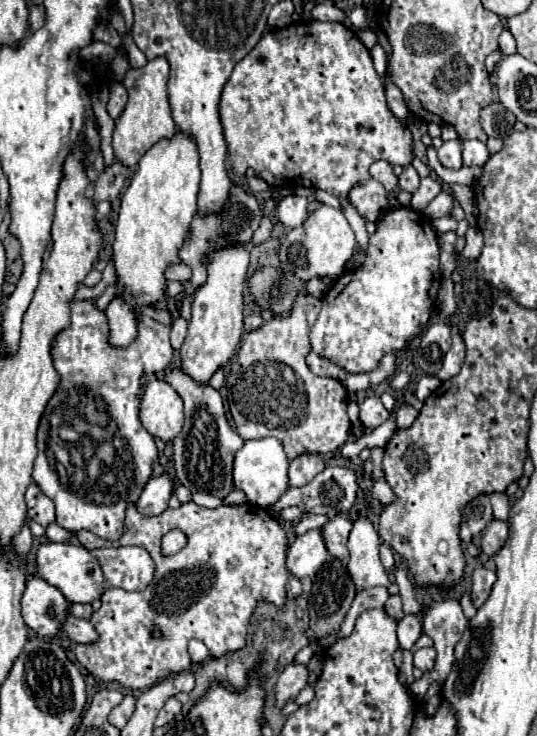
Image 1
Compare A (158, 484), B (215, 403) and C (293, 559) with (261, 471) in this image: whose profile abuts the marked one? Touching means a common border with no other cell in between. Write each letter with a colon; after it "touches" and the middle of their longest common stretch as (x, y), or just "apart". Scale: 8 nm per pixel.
A: apart
B: touches (233, 462)
C: apart

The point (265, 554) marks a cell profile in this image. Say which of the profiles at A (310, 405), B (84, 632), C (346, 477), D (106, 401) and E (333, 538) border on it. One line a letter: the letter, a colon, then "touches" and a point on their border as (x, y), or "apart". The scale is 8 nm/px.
A: apart
B: touches (97, 633)
C: touches (271, 515)
D: touches (109, 539)
E: apart

